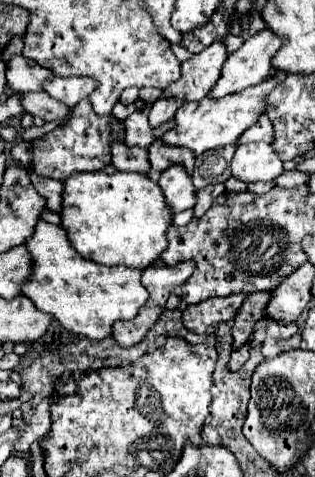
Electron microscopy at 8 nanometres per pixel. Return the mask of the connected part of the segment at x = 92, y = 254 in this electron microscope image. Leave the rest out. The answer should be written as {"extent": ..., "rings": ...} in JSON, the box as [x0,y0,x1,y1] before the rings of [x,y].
{"extent":[62,173,170,269],"rings":[[[76,173],[64,181],[62,227],[74,249],[88,261],[100,265],[126,265],[146,269],[166,249],[170,209],[162,201],[162,189],[140,173]]]}

